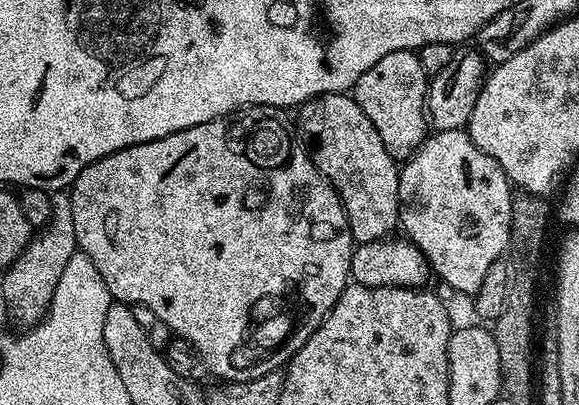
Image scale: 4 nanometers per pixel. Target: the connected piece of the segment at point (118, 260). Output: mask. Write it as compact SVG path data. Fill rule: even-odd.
M250 106L243 110L236 111L235 114L226 118L216 118L212 122L198 124L194 128L186 128L182 132L174 132L170 136L162 136L158 140L150 140L146 144L122 148L118 152L114 152L105 158L99 158L94 164L87 166L86 169L76 177L76 181L73 182L70 187L74 236L76 237L79 253L90 256L90 264L94 264L94 268L98 268L98 276L102 276L102 280L106 280L106 288L112 294L113 299L125 304L131 304L136 308L145 306L158 321L165 322L182 341L189 342L189 344L200 353L200 358L208 365L209 372L212 373L214 377L220 378L216 380L223 380L225 383L254 380L258 376L266 376L270 372L287 367L288 361L290 361L302 348L302 344L306 344L306 340L310 340L310 336L319 328L322 324L322 320L326 320L330 308L334 308L338 296L342 296L344 289L350 285L354 239L350 232L350 224L348 223L348 217L344 211L344 206L340 202L340 197L336 195L335 188L320 175L320 171L317 170L316 165L312 163L312 159L308 157L308 152L305 150L303 142L297 140L293 135L293 139L288 135L288 118L284 114L287 113L278 106Z

